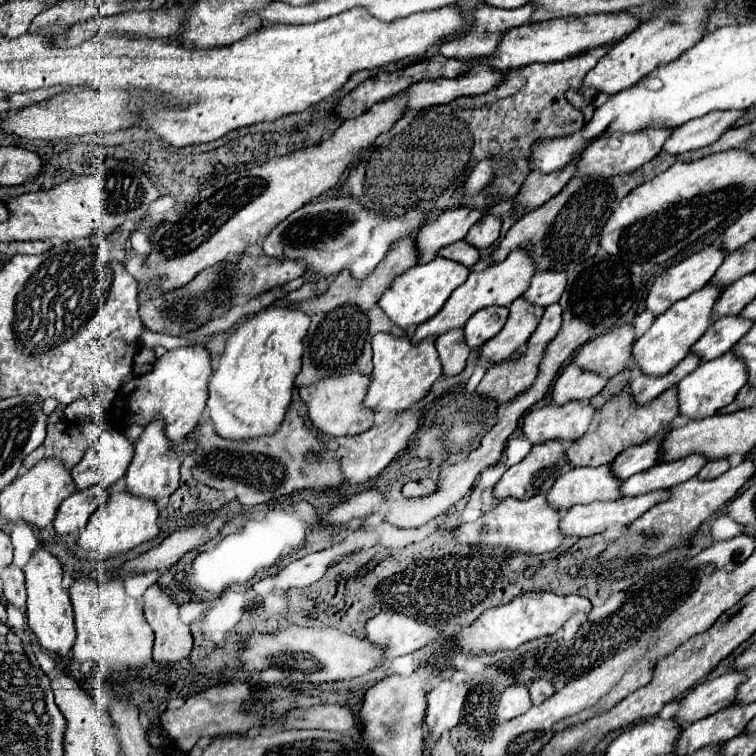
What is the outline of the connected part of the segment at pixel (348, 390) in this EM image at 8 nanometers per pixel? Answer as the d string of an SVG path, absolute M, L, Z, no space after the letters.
M352 373L346 377L326 377L326 381L318 381L318 385L308 385L300 389L300 397L308 407L308 415L322 433L340 437L340 435L358 435L374 425L374 411L364 407L364 397L368 393L372 377Z

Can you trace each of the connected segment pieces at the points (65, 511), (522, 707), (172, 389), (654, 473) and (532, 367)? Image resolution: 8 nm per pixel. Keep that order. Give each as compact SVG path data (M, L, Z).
M100 485L72 493L58 507L58 513L54 517L54 529L60 535L82 531L94 509L104 505L106 499L108 499L108 491L102 489Z
M512 685L502 693L502 697L498 701L496 715L500 721L510 721L510 719L524 715L530 707L532 707L532 701L530 701L528 687L526 685Z
M178 347L168 351L162 359L154 363L154 369L146 375L134 377L122 389L130 389L128 393L128 417L130 423L148 425L154 415L162 415L166 421L166 435L172 441L186 437L200 421L200 415L206 407L208 399L208 377L212 373L212 359L206 347Z
M692 453L690 457L682 457L678 461L658 463L626 479L622 483L622 493L624 497L636 497L636 495L644 495L656 489L670 489L674 485L680 485L696 477L702 465L706 465L706 457L702 457L700 453Z
M554 303L554 305L548 305L546 309L548 309L548 313L544 313L538 329L534 331L534 337L530 337L526 343L526 353L520 359L502 361L496 367L492 367L480 381L480 385L476 389L478 395L486 395L486 397L496 399L498 403L504 403L504 401L510 401L516 395L520 395L524 389L528 389L528 385L532 385L532 381L536 379L536 373L538 373L538 363L542 359L542 353L544 353L546 345L550 343L550 339L560 331L560 325L562 325L562 307L558 303Z

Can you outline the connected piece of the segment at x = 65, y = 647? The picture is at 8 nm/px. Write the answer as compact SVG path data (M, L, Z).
M38 547L32 551L30 561L22 567L24 577L26 577L26 617L30 629L36 633L40 645L48 651L56 651L58 655L68 655L68 651L74 645L74 613L72 613L72 603L68 597L68 591L62 587L62 565L60 561L46 549Z

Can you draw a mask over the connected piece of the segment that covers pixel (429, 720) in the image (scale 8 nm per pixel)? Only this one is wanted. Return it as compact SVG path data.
M452 677L440 679L436 683L436 687L426 695L428 709L424 725L426 731L430 731L430 735L440 737L446 729L452 729L458 723L468 691L468 683L456 683Z

